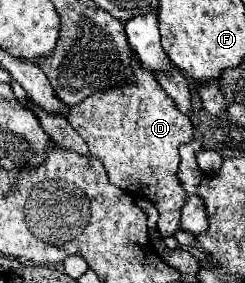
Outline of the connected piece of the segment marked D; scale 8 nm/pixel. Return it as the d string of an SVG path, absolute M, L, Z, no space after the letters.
M136 55L130 59L134 83L92 93L82 103L72 105L68 123L86 141L90 153L104 163L112 185L134 197L144 197L158 207L158 231L162 237L172 237L180 227L180 209L186 197L186 191L176 177L180 167L178 147L190 143L194 131L190 119L164 93L152 71L142 69Z

